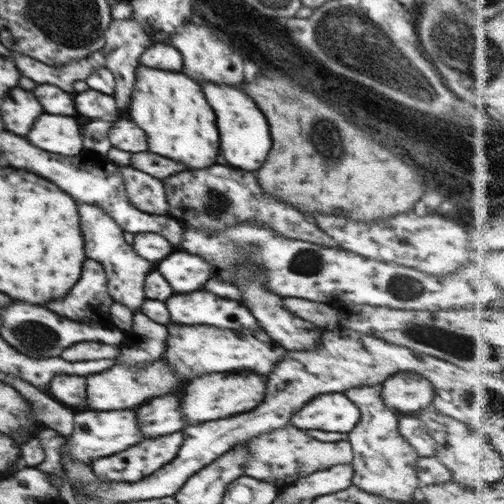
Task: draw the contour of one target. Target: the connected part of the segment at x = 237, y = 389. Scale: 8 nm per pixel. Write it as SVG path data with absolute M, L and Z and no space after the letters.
M242 372L242 374L216 374L200 375L188 381L184 386L184 400L182 400L182 413L190 425L216 421L235 416L240 413L252 411L256 408L266 394L266 382L260 374Z

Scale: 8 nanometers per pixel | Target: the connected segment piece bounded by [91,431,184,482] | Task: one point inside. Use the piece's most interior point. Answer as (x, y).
(146, 457)

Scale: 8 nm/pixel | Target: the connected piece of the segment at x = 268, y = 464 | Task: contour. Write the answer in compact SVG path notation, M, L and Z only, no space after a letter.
M286 426L280 430L272 430L251 438L246 442L250 450L250 458L244 464L244 475L256 478L256 480L269 482L278 486L288 486L300 476L308 476L316 470L330 468L332 464L350 464L352 462L352 448L350 442L318 442L306 432Z

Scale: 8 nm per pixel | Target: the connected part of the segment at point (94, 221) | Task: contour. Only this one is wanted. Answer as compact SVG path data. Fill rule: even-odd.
M80 204L80 226L86 242L86 256L100 262L104 266L108 280L108 294L114 301L127 306L133 313L144 301L143 288L148 273L154 270L153 262L144 260L136 254L133 245L124 241L124 230L116 224L116 221L101 207L90 204Z

